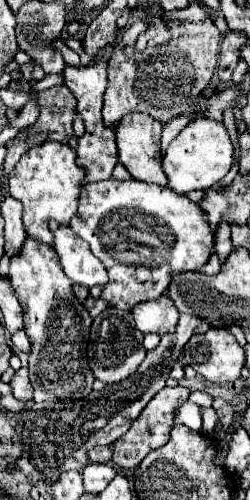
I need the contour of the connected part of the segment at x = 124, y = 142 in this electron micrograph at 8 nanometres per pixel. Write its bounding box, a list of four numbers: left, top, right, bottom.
[115,114,167,186]

